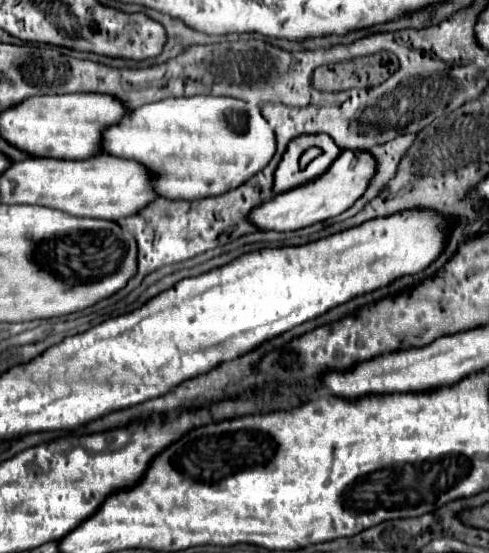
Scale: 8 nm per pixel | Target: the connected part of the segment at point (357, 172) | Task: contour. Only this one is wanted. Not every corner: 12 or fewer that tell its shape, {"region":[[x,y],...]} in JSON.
{"region":[[342,151],[326,173],[254,207],[258,231],[298,231],[346,211],[374,161]]}

